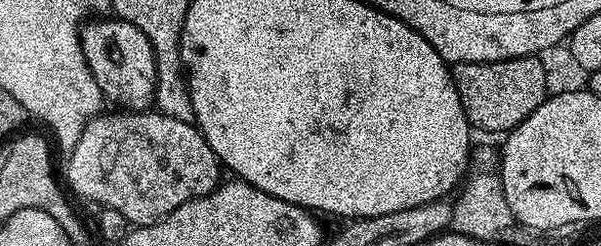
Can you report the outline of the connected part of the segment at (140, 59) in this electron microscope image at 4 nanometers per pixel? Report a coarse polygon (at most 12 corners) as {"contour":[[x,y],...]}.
{"contour":[[129,21],[81,30],[102,98],[145,111],[157,92],[155,55]]}

